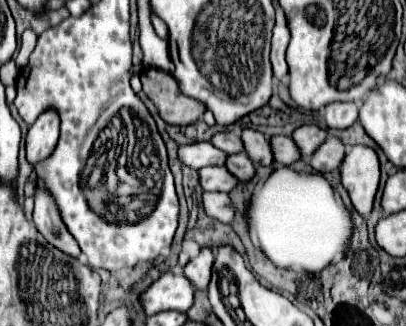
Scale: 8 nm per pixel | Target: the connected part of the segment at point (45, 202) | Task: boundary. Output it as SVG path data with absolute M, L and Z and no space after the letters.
M36 185L34 191L34 223L36 229L48 239L48 243L60 247L60 251L68 255L80 255L80 247L76 239L68 233L56 207L56 201L52 199L50 191L46 191L42 185Z

